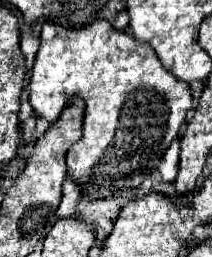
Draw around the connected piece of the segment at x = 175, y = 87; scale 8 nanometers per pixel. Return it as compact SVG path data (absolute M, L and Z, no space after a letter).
M98 18L84 28L64 28L60 24L46 22L40 36L40 50L32 68L30 104L40 118L54 124L66 102L78 94L86 102L84 134L68 150L66 164L68 174L82 186L88 200L116 194L118 184L130 184L130 190L138 188L144 178L156 170L160 158L178 136L178 130L192 108L190 86L174 78L174 74L162 66L150 44L136 40L128 32L114 30L114 26L104 18Z

